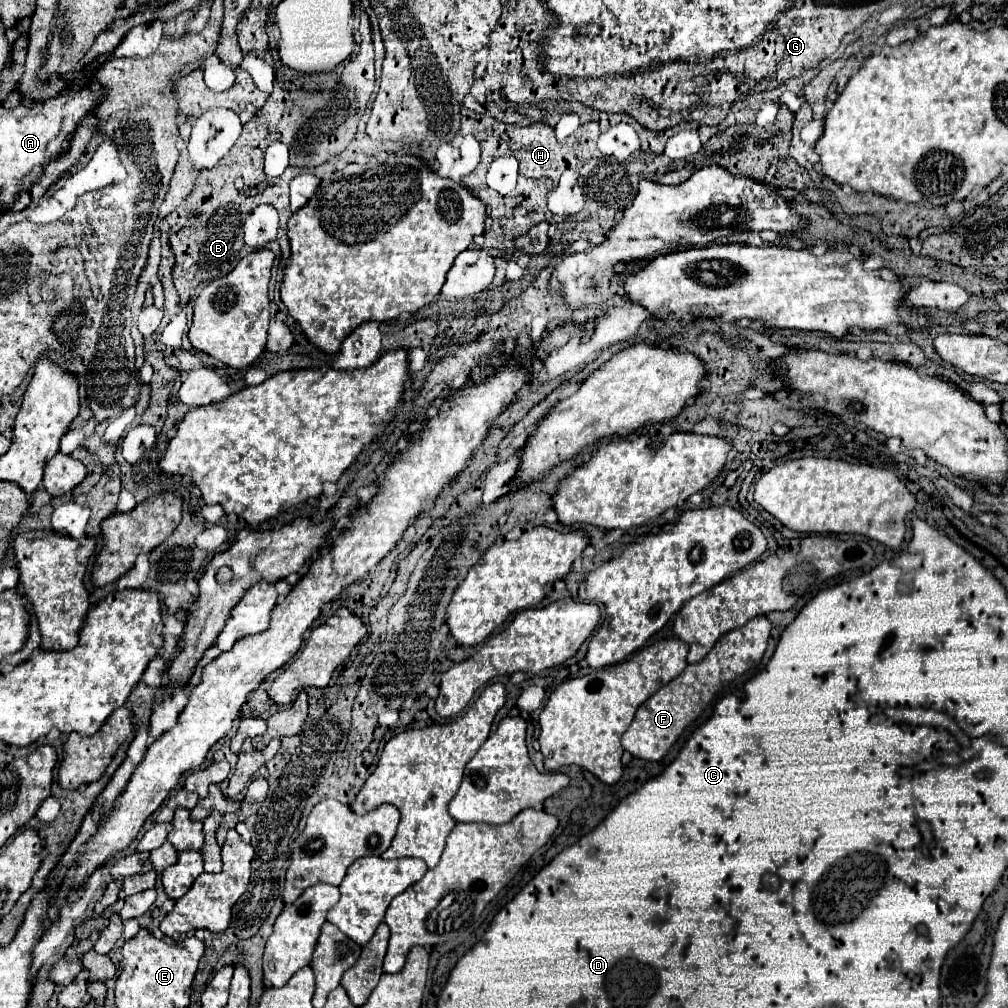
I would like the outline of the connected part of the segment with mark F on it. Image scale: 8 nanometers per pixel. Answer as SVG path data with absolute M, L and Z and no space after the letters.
M754 617L746 625L722 635L700 663L688 665L684 673L680 673L674 681L664 685L658 693L654 693L646 703L638 707L632 725L622 735L622 747L638 759L660 761L682 735L682 731L706 709L706 705L724 685L732 683L762 661L770 629L772 625L766 617Z

